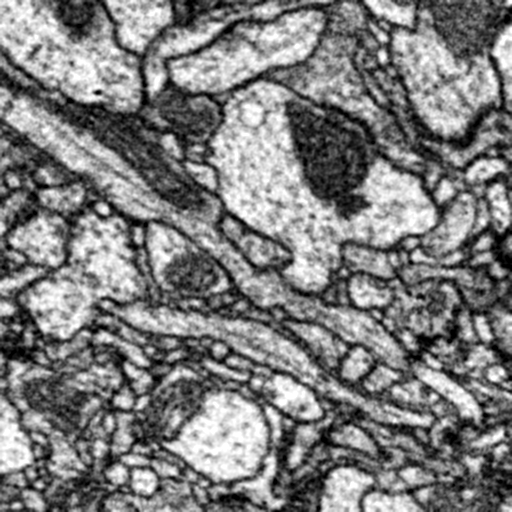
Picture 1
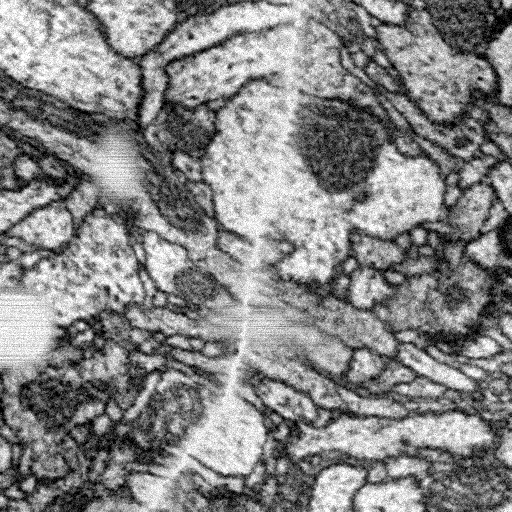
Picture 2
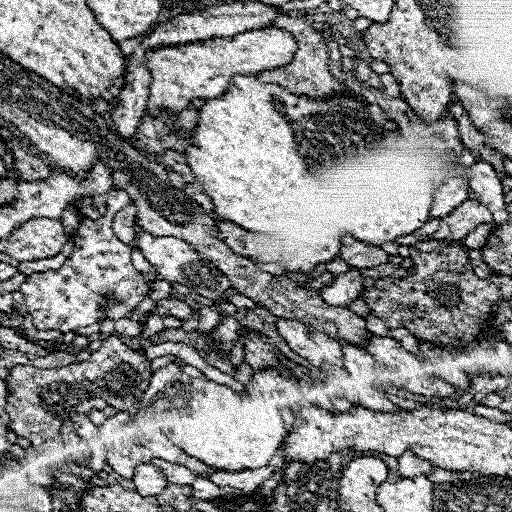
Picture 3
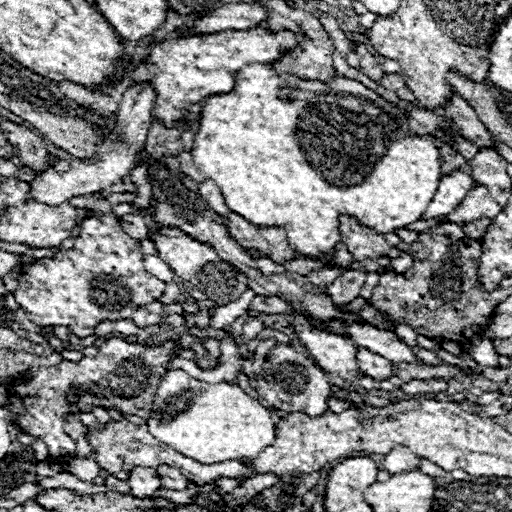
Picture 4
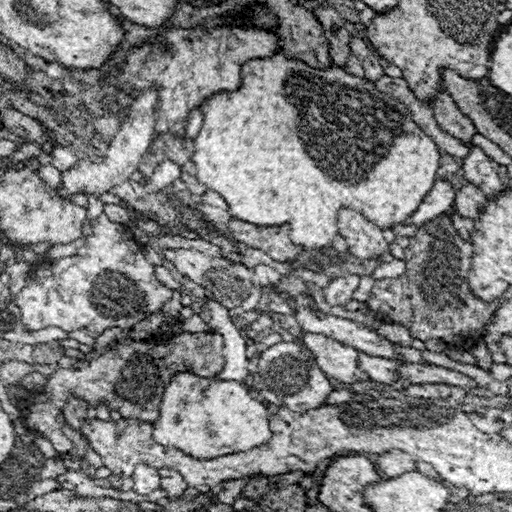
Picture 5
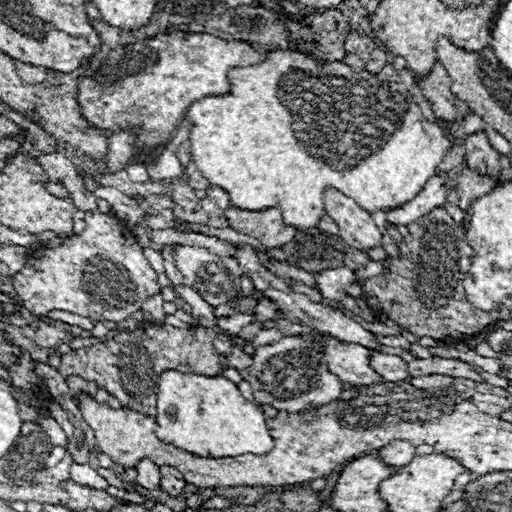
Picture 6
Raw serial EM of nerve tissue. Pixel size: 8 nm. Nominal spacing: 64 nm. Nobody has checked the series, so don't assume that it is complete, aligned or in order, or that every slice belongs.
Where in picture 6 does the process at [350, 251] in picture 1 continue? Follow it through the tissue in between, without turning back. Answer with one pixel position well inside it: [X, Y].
[356, 226]

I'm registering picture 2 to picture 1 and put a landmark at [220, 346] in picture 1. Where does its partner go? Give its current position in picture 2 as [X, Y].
[213, 354]

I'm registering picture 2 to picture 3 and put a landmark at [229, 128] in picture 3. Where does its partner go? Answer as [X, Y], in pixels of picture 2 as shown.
[236, 129]

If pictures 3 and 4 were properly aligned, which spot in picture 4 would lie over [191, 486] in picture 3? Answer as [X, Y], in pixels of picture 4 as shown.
[184, 488]

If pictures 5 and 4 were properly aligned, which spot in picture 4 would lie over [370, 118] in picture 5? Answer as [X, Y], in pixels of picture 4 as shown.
[369, 116]

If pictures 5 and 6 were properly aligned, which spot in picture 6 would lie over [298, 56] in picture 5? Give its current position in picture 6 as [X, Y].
[299, 65]

